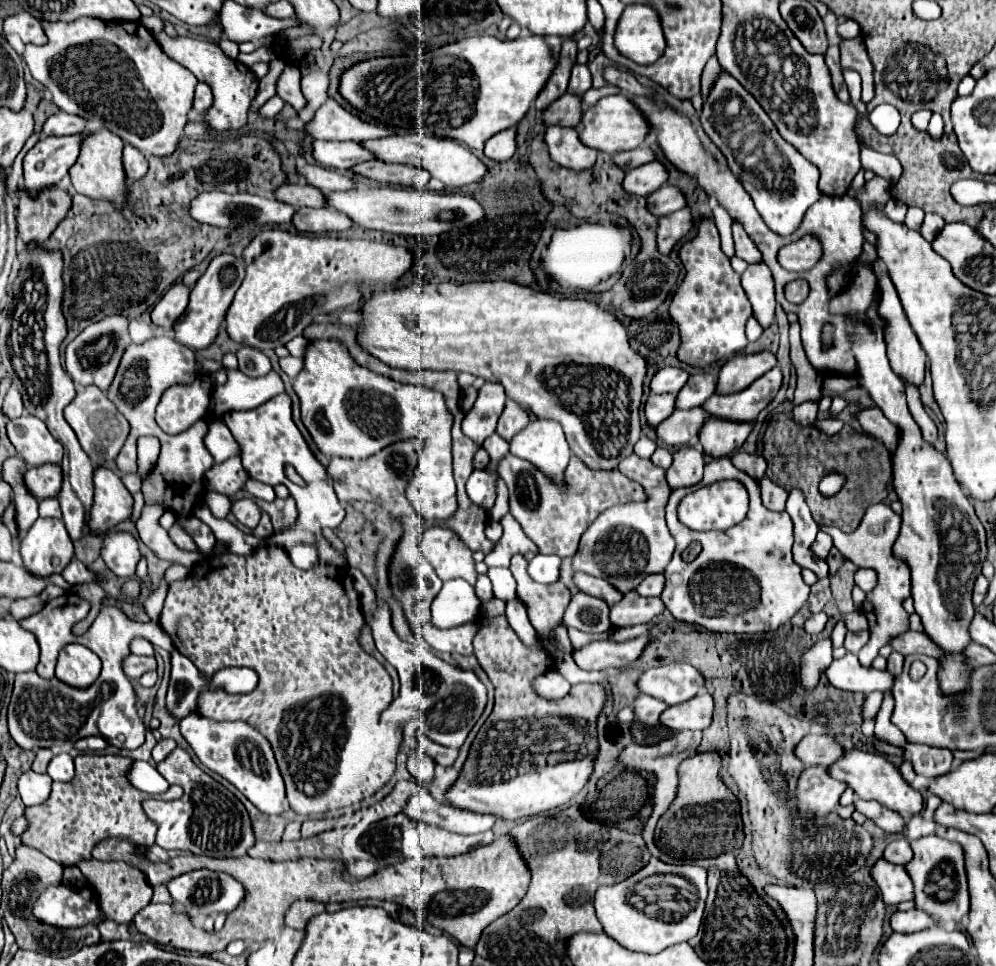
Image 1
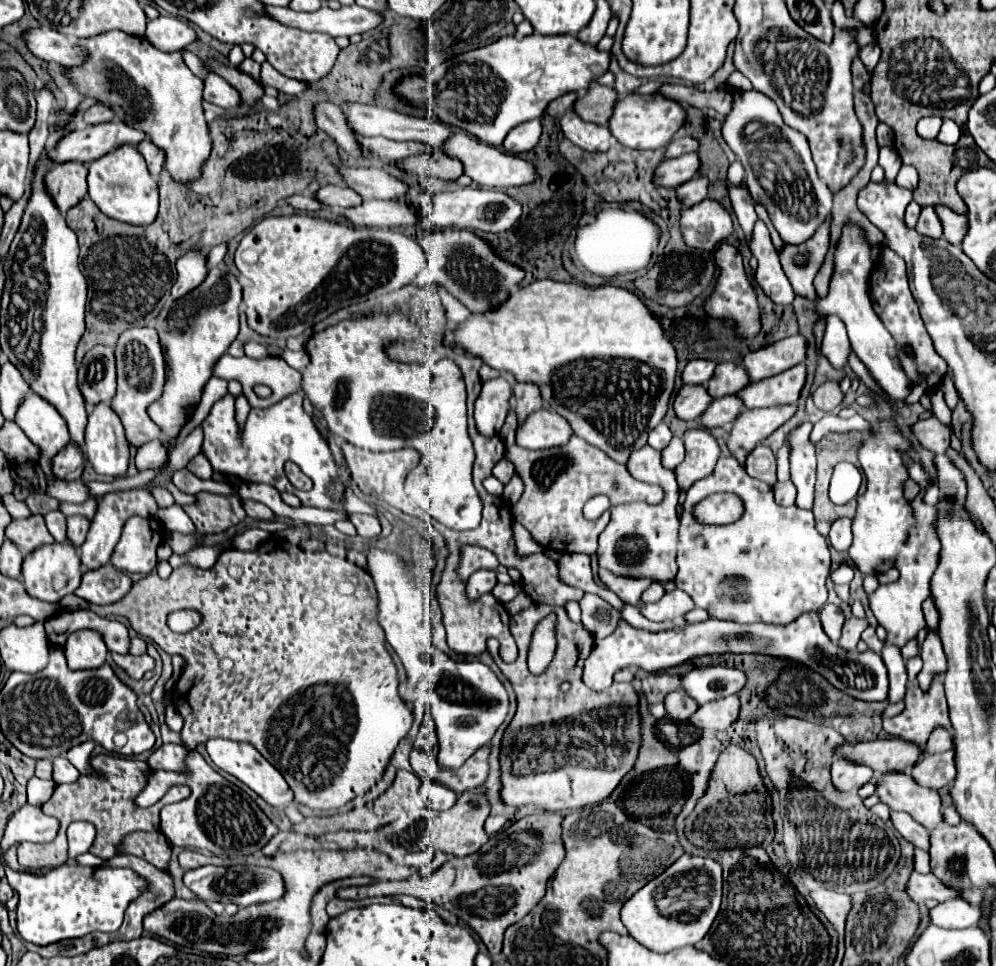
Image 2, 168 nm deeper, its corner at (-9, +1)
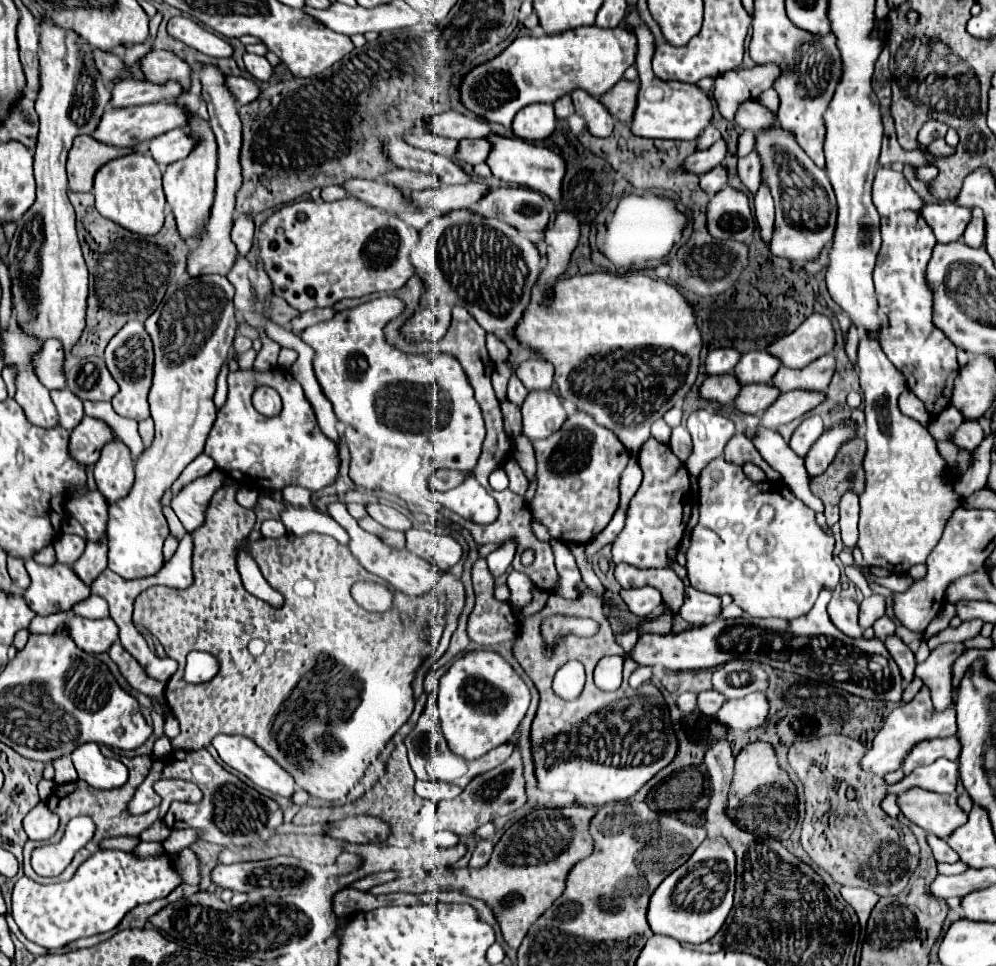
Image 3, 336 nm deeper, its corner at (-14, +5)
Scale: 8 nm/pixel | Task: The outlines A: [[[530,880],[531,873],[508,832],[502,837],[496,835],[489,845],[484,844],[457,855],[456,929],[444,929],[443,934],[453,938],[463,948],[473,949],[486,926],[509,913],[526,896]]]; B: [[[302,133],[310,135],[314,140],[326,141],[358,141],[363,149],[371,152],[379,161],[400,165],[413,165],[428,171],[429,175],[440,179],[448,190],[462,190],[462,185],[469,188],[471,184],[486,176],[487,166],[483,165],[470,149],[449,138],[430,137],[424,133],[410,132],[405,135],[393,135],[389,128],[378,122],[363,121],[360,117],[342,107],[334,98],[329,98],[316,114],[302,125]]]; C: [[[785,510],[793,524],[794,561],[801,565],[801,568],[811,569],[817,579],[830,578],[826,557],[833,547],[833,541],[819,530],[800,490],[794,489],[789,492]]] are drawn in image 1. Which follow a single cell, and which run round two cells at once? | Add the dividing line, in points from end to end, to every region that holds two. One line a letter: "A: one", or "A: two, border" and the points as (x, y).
A: one
B: two, border (391, 134), (375, 139), (365, 139), (360, 142)
C: two, border (819, 530), (810, 545), (810, 549), (816, 556), (825, 560)

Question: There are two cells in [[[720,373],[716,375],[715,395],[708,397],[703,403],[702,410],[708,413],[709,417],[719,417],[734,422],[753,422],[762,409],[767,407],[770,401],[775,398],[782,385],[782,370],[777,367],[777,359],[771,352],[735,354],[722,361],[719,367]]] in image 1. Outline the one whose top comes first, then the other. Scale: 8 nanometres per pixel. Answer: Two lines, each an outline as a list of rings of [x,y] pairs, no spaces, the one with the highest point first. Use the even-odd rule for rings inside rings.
[[[765,350],[756,355],[735,354],[722,361],[720,366],[720,373],[715,373],[715,394],[733,395],[744,391],[758,377],[777,366],[777,359],[773,353]]]
[[[775,366],[753,381],[744,391],[733,395],[712,395],[703,403],[702,410],[709,417],[734,422],[753,422],[762,409],[775,398],[782,385],[782,370]]]

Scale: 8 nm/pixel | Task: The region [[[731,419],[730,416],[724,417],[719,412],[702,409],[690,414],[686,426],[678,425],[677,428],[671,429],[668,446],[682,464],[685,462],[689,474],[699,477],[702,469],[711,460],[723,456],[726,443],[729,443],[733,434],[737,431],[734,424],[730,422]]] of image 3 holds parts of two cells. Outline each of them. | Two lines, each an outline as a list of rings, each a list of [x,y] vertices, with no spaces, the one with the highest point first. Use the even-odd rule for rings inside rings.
[[[706,409],[690,414],[687,421],[687,431],[693,443],[692,454],[686,460],[688,473],[699,477],[702,469],[719,456],[723,456],[726,443],[729,443],[737,431],[730,422],[730,416],[724,417],[719,412]]]
[[[678,425],[671,429],[668,446],[682,464],[688,460],[692,454],[693,443],[686,426]]]

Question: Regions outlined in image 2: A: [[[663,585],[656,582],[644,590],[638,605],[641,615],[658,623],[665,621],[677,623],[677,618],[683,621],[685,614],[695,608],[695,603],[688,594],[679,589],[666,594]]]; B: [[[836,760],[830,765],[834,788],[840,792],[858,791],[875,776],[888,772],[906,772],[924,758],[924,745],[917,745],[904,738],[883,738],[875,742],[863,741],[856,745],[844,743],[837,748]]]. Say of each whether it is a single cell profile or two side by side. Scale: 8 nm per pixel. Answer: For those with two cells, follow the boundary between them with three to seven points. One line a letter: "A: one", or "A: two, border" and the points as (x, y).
A: two, border (666, 594), (656, 601), (640, 603)
B: two, border (837, 756), (862, 762), (868, 765), (875, 775)

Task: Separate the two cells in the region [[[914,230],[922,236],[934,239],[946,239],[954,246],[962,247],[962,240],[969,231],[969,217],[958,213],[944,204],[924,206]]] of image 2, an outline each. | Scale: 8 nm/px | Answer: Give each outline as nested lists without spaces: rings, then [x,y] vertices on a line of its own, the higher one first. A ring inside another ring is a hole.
[[[944,204],[935,205],[935,212],[942,222],[944,239],[954,246],[962,247],[962,240],[969,231],[969,217],[966,213],[958,213]]]
[[[922,207],[918,219],[917,225],[914,228],[918,234],[934,239],[942,239],[944,237],[942,222],[935,212],[935,207]]]

